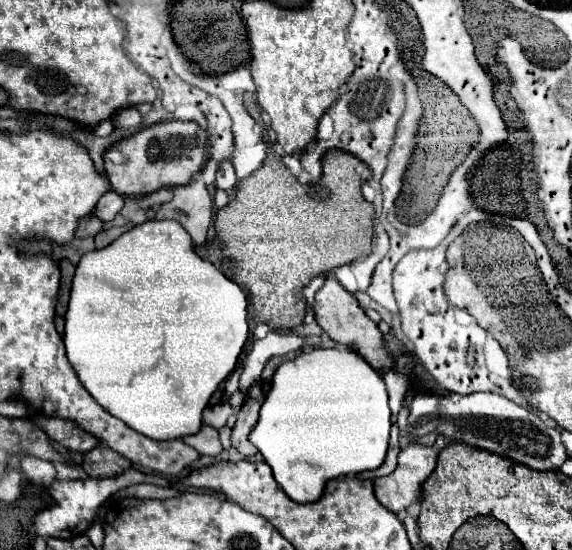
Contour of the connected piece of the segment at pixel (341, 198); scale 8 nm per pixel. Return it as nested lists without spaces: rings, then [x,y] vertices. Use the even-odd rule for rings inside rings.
[[[272,150],[262,168],[238,184],[236,198],[226,208],[218,210],[214,220],[216,236],[196,248],[200,258],[212,262],[232,282],[238,282],[248,292],[248,322],[264,322],[274,330],[300,326],[306,316],[306,298],[302,290],[308,286],[308,282],[314,276],[328,276],[338,266],[350,264],[370,254],[374,236],[374,206],[366,202],[364,196],[360,200],[360,184],[364,182],[364,174],[370,178],[368,166],[342,150],[330,150],[322,164],[324,174],[318,184],[300,184],[284,166],[282,156]],[[290,252],[302,254],[302,260],[298,262],[304,264],[294,264],[294,256],[290,256]]]

